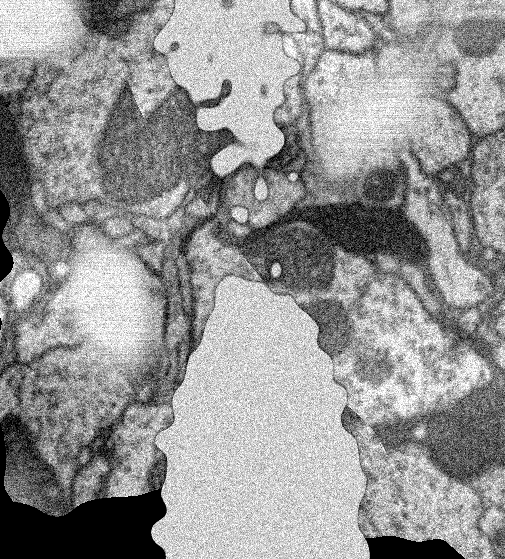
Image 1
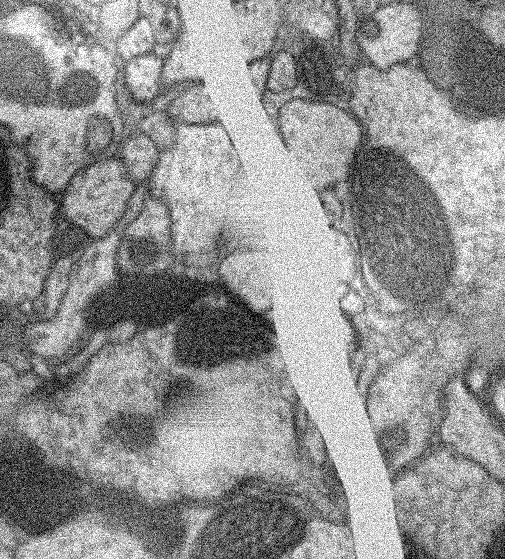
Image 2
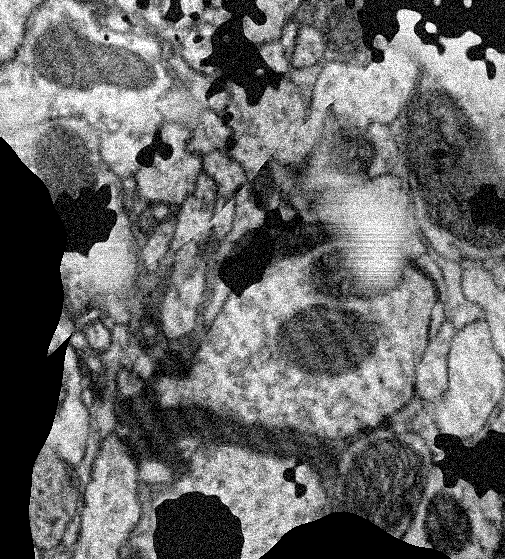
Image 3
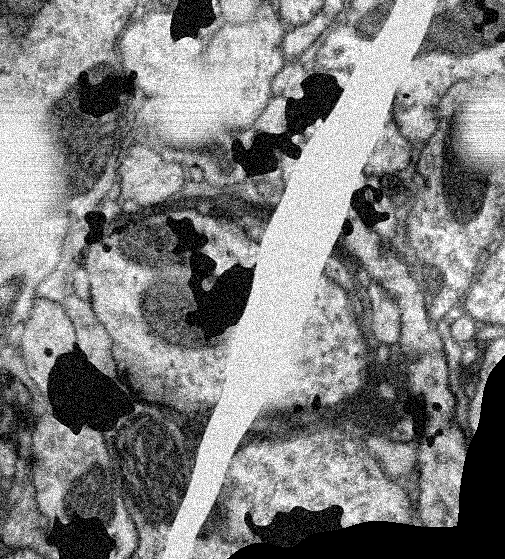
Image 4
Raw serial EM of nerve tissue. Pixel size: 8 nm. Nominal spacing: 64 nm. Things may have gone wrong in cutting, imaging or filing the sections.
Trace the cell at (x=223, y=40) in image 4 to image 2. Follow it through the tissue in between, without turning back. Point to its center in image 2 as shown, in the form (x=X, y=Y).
(x=197, y=178)

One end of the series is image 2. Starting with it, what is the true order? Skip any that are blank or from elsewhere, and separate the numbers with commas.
2, 1, 3, 4

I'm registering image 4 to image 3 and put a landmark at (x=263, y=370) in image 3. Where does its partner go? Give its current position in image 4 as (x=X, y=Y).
(x=303, y=364)

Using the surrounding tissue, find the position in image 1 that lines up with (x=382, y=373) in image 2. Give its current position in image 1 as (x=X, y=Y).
(x=155, y=271)

